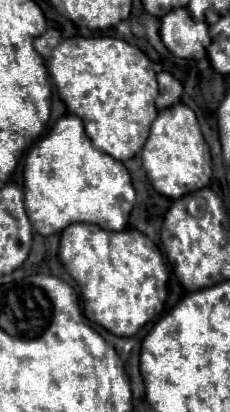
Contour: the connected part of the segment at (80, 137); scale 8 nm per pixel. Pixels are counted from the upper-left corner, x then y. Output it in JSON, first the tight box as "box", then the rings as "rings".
{"box":[25,116,135,236],"rings":[[[63,116],[27,154],[25,160],[25,208],[35,232],[51,236],[67,228],[67,224],[85,222],[97,224],[103,230],[125,230],[129,212],[135,204],[125,166],[99,152],[85,134],[83,122],[77,116]]]}

